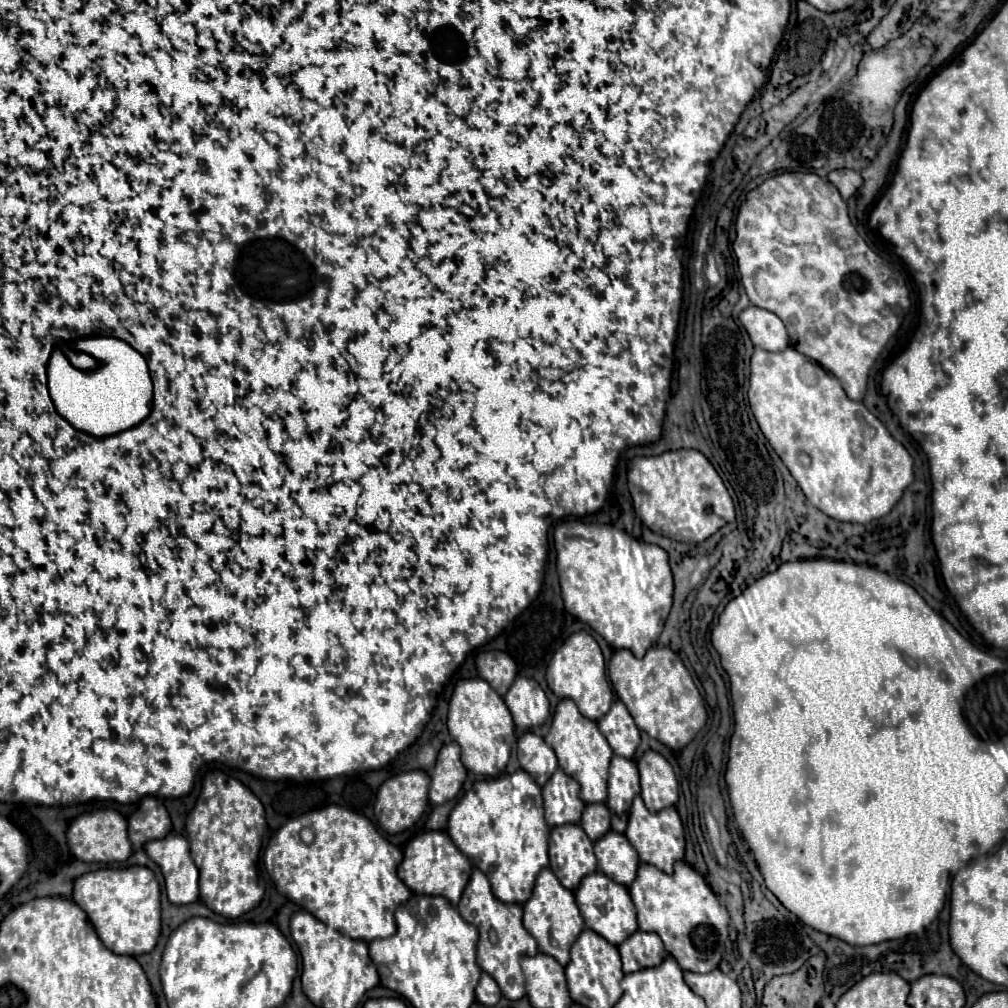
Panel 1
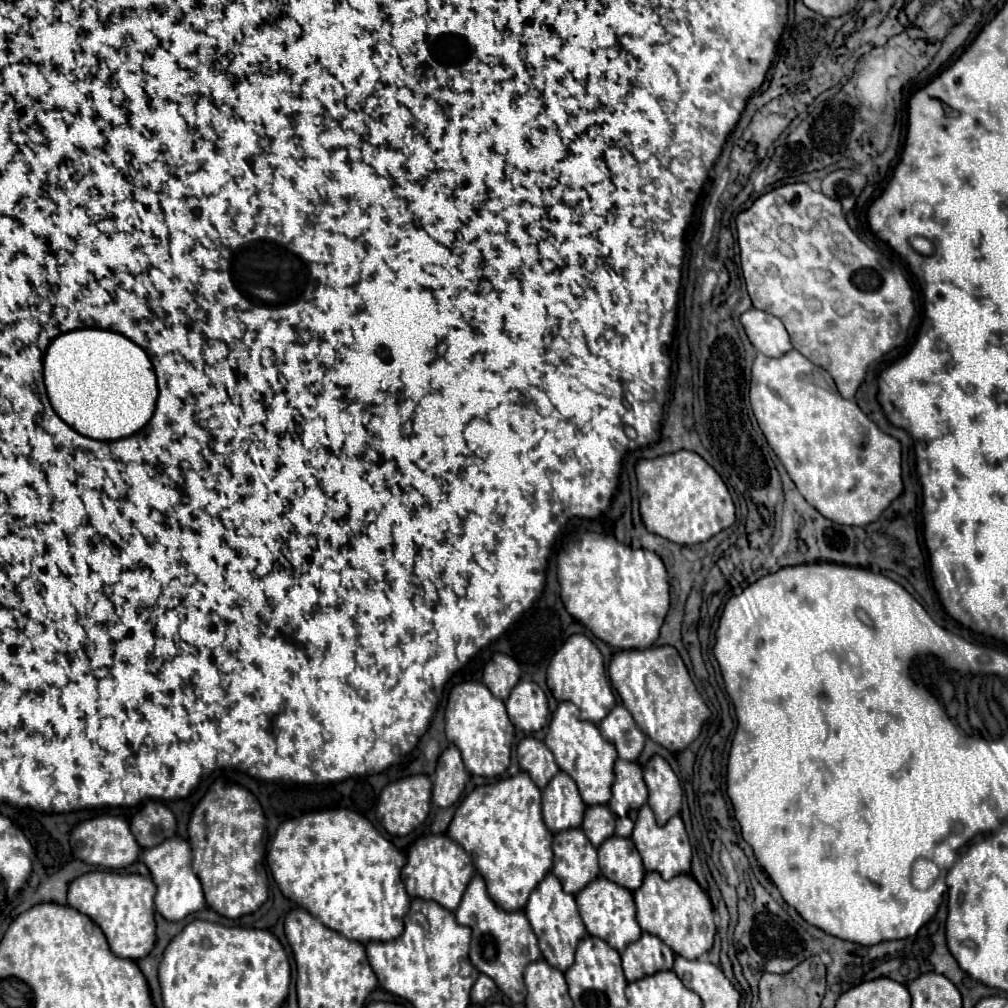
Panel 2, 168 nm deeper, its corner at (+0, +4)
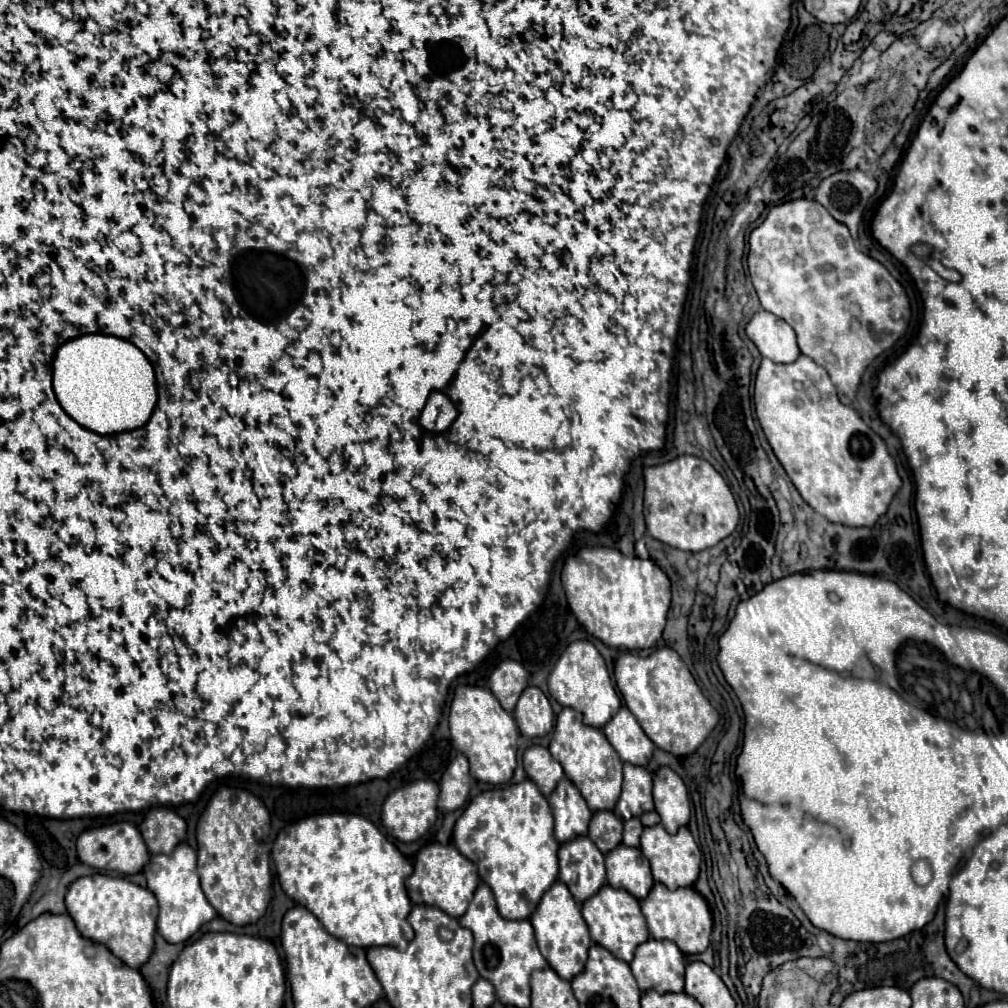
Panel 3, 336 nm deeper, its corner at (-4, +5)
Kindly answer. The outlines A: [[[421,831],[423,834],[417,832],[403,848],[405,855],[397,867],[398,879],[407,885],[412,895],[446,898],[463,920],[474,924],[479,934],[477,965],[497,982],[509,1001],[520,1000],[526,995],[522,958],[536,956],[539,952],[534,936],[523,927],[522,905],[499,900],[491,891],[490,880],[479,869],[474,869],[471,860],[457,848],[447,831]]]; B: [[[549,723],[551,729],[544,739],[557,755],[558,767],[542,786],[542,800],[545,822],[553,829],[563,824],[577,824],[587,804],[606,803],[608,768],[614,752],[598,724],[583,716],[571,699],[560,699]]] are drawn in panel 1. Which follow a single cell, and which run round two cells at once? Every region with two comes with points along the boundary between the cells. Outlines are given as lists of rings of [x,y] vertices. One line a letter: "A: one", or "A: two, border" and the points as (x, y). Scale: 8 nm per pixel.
A: two, border (474, 869), (470, 873), (456, 907)
B: two, border (558, 767), (578, 784), (578, 795), (585, 805)

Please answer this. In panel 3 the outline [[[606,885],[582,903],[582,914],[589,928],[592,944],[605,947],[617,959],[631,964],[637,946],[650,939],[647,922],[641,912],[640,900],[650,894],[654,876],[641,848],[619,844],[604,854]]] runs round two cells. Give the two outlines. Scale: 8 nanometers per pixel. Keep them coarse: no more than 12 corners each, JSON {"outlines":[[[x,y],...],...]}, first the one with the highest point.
{"outlines":[[[641,848],[604,854],[606,884],[638,900],[655,881]],[[606,884],[582,903],[592,944],[631,964],[640,900]]]}

